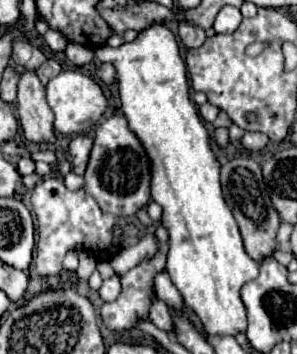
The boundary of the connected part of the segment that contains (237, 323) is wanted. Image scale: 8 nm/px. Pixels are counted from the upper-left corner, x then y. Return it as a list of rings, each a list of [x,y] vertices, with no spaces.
[[[152,25],[138,35],[136,41],[126,43],[118,49],[100,47],[96,59],[114,63],[118,71],[118,87],[122,111],[128,119],[128,127],[138,135],[146,153],[152,161],[152,199],[162,205],[162,225],[170,233],[168,251],[168,275],[184,301],[196,311],[210,335],[236,335],[246,331],[246,309],[240,299],[240,287],[246,281],[256,279],[258,261],[250,259],[244,251],[242,237],[232,211],[228,209],[220,189],[220,165],[210,149],[208,131],[198,115],[196,105],[188,97],[186,65],[180,57],[176,37],[164,25]]]

